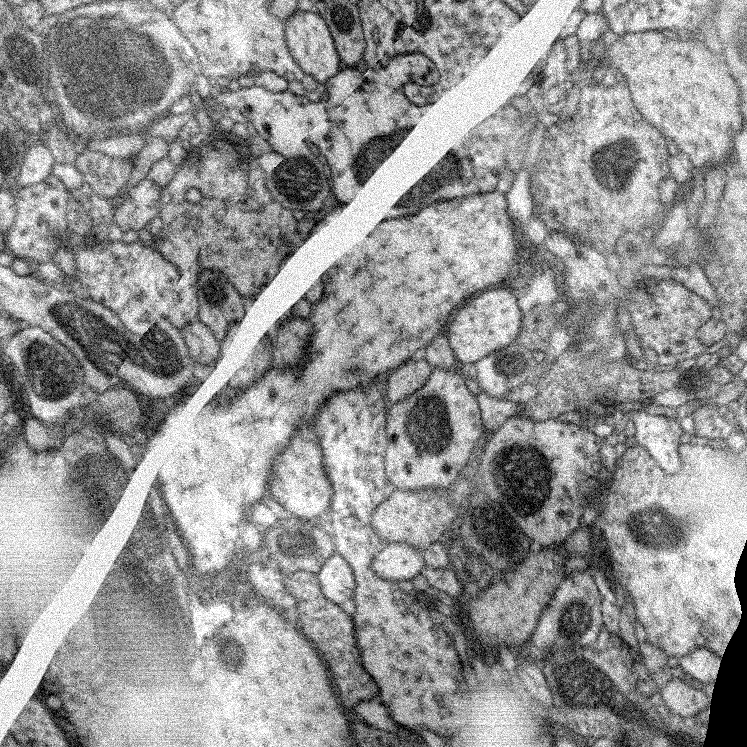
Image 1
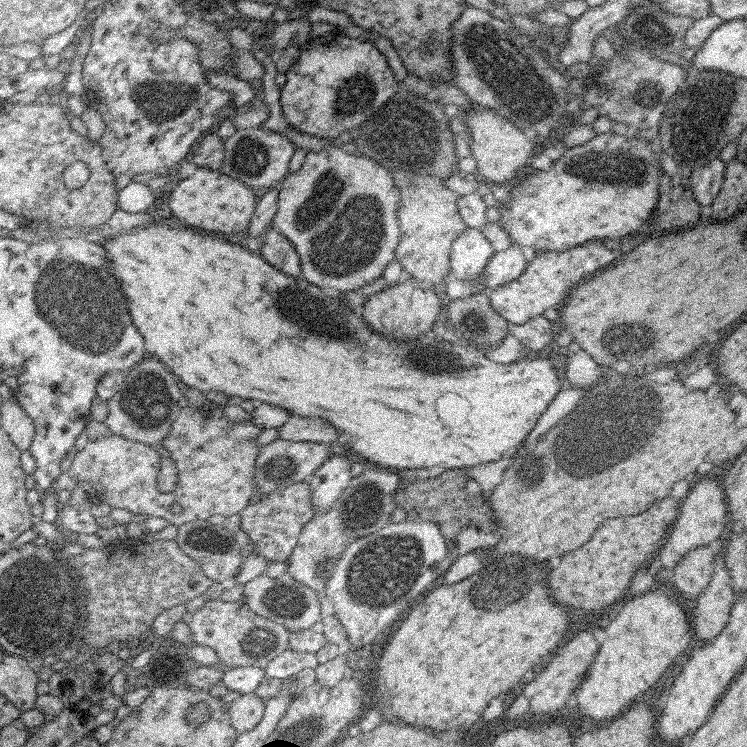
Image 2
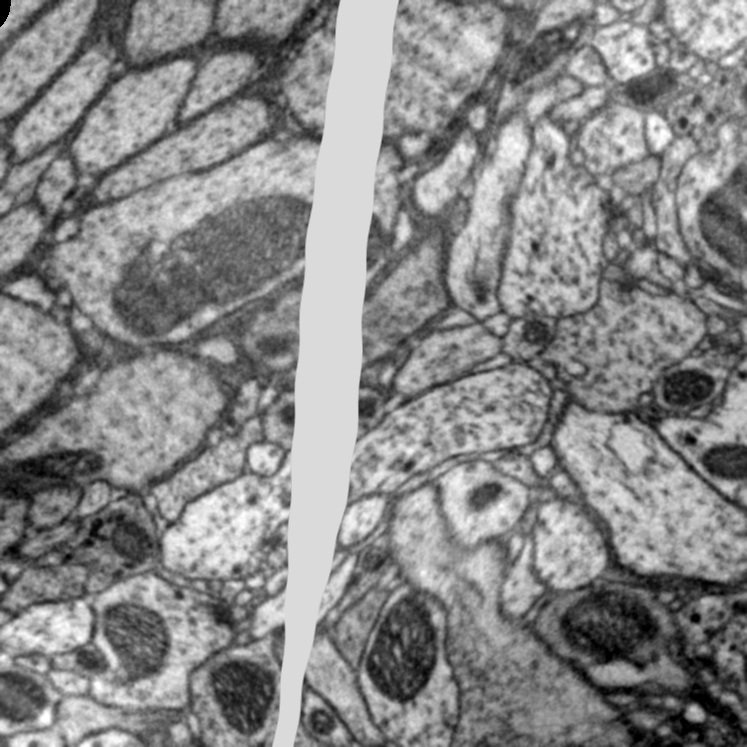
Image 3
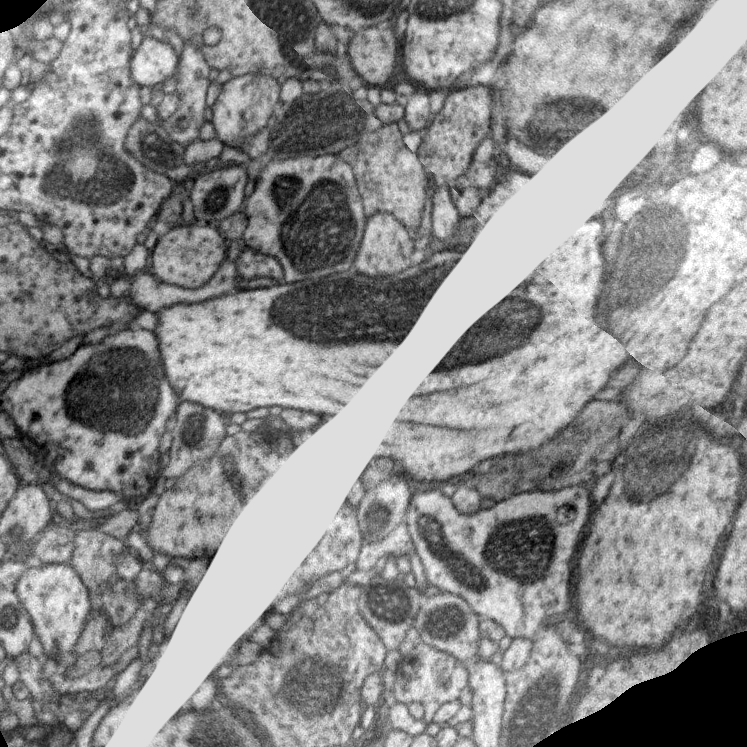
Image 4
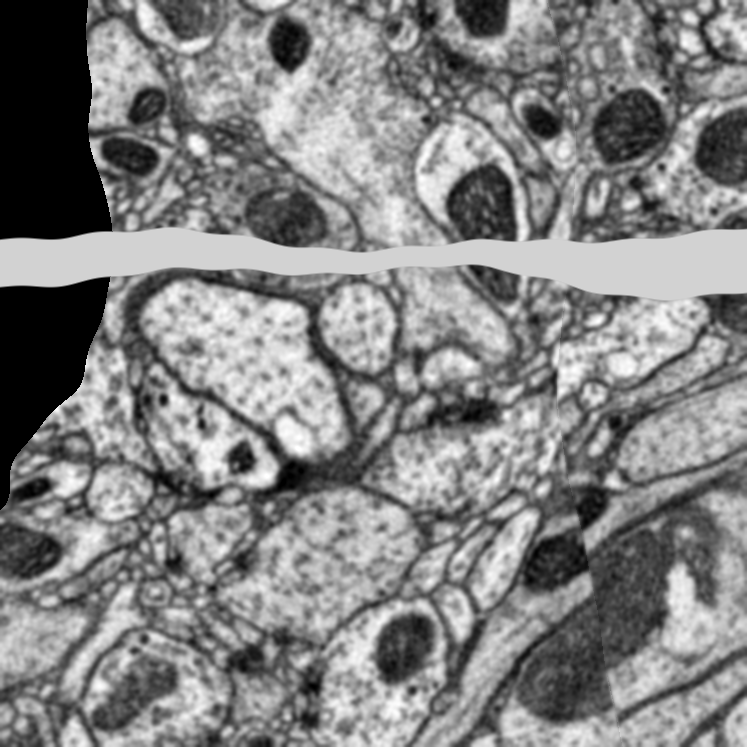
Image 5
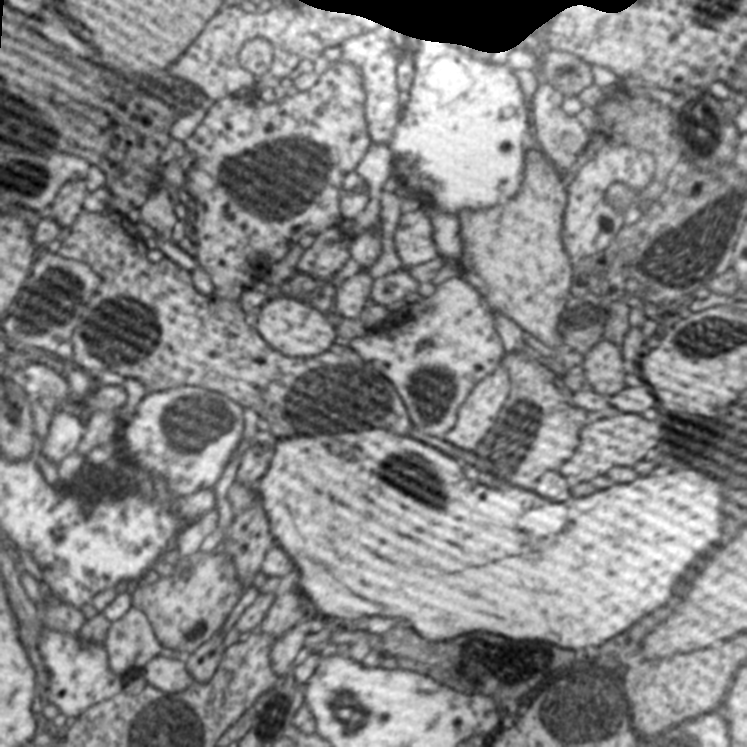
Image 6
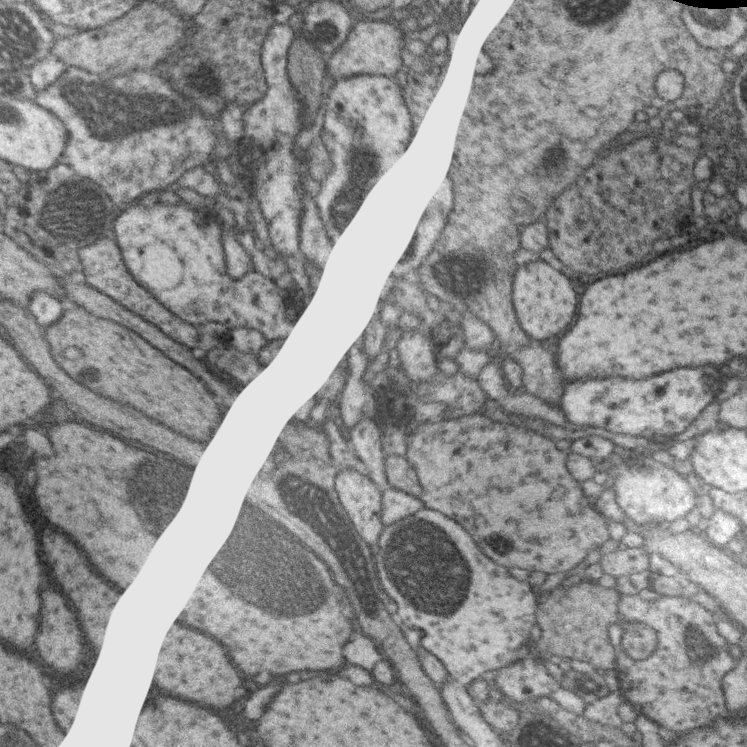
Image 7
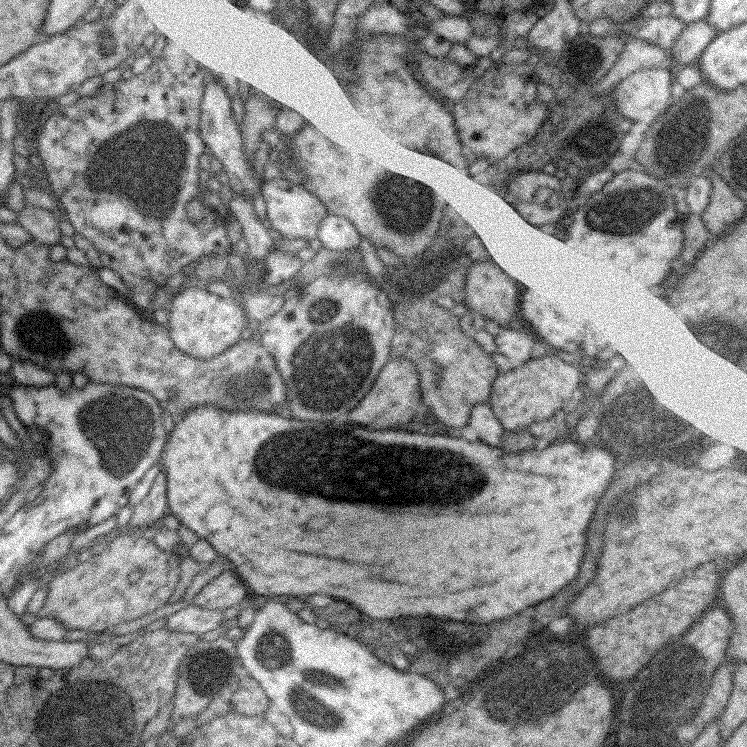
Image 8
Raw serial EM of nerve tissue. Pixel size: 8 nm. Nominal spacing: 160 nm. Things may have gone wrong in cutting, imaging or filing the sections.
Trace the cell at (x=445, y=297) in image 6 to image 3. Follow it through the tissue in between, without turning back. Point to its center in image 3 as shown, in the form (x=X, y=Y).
(x=482, y=503)

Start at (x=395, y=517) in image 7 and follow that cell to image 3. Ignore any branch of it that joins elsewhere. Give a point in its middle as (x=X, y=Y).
(x=473, y=263)

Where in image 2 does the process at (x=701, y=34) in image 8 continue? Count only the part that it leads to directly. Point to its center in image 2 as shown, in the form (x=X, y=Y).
(x=696, y=4)

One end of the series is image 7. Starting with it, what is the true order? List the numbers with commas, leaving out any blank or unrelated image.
7, 5, 3, 1, 2, 4, 8, 6

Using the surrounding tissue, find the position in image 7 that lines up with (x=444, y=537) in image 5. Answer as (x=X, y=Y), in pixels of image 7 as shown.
(x=416, y=464)

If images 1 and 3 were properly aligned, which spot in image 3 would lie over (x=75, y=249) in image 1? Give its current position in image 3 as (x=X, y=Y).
(x=580, y=185)

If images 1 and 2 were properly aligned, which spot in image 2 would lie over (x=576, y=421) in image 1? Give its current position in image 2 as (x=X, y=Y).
(x=281, y=64)

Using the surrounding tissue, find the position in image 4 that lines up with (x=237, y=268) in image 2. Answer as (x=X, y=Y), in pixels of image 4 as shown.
(x=239, y=299)

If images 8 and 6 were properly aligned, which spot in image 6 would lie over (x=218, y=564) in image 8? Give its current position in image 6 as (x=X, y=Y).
(x=299, y=576)

